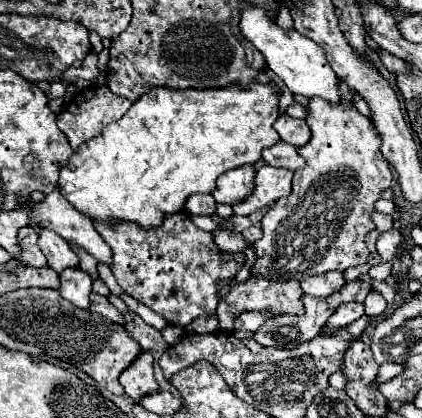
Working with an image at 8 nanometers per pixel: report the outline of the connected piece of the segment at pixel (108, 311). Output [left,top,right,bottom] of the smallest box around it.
[90,292,124,324]

